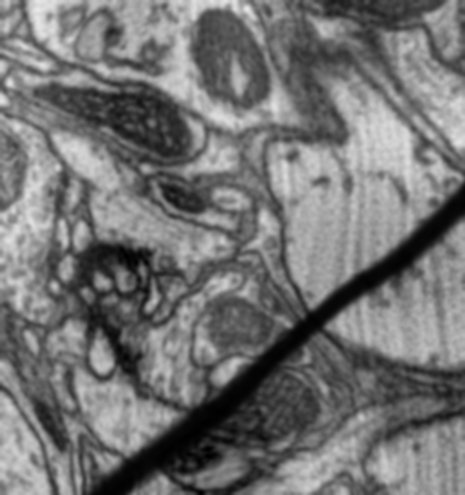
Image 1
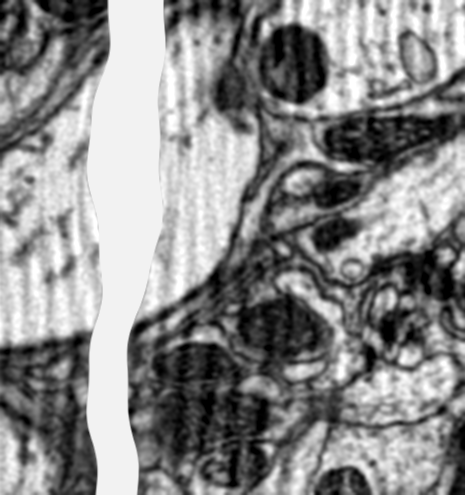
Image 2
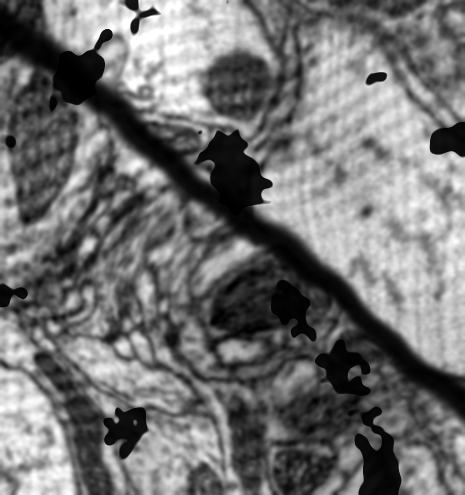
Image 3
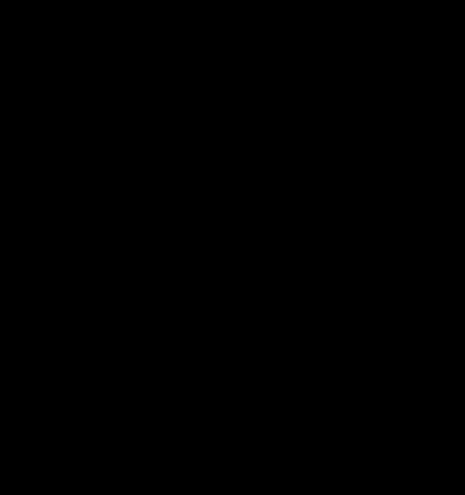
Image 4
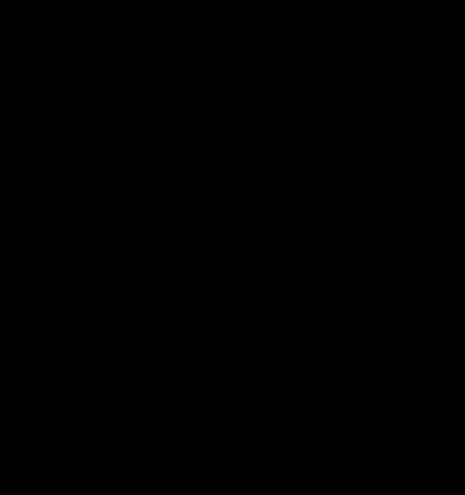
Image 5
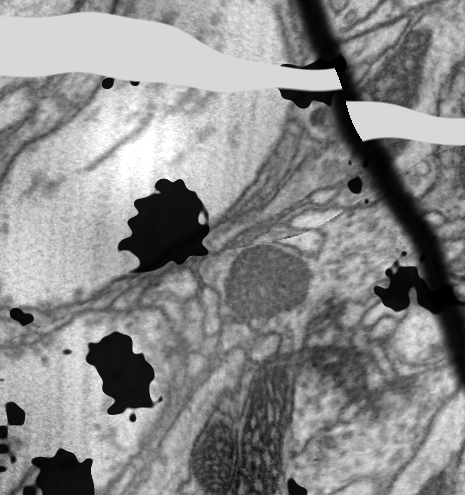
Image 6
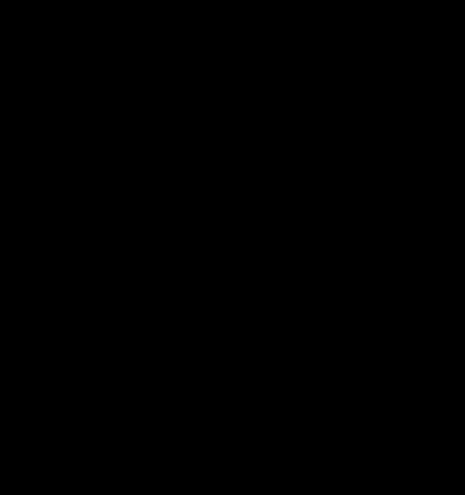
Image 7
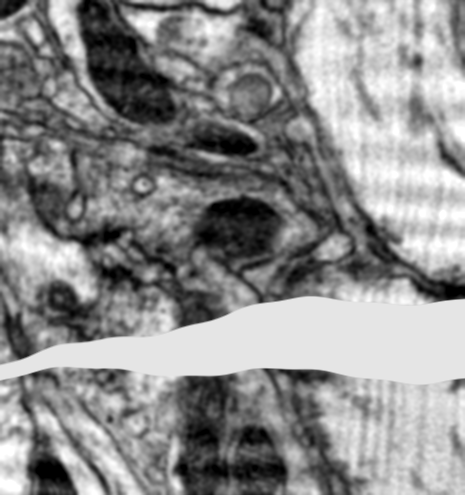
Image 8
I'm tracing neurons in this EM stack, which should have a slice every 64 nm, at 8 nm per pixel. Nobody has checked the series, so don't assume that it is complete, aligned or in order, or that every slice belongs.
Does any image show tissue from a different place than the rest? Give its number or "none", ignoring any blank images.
none

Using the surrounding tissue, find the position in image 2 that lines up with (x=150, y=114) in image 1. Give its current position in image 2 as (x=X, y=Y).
(x=374, y=128)

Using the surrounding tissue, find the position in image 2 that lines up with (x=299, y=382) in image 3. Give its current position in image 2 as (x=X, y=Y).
(x=255, y=396)

